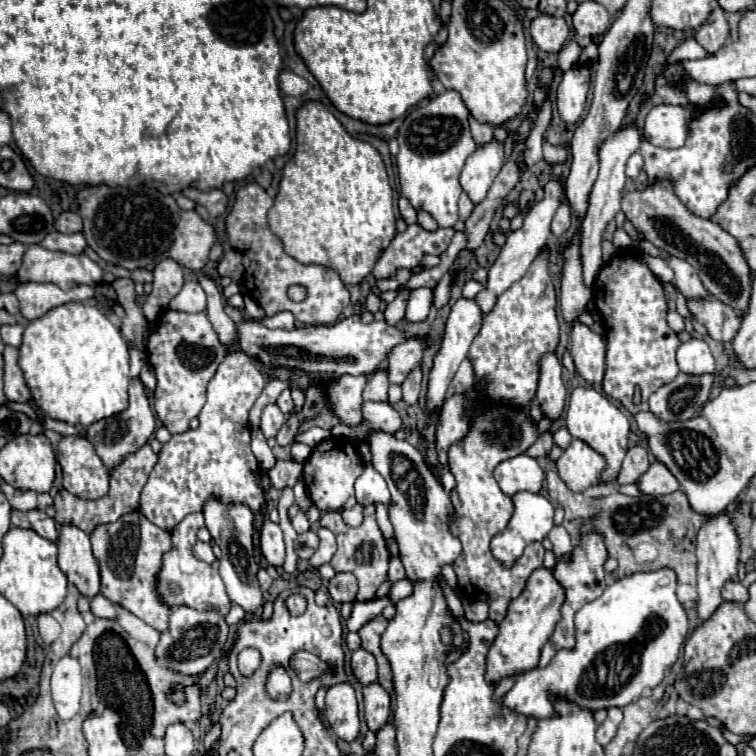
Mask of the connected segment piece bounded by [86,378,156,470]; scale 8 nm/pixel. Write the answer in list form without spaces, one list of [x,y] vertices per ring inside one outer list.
[[[136,378],[130,382],[130,406],[116,416],[94,422],[92,426],[88,426],[86,432],[88,432],[88,440],[96,448],[98,456],[104,460],[106,468],[112,470],[114,466],[118,466],[124,460],[126,454],[144,446],[148,442],[148,438],[154,434],[154,428],[156,428],[156,418],[154,418],[154,412],[150,406],[150,398],[144,394],[144,384]]]

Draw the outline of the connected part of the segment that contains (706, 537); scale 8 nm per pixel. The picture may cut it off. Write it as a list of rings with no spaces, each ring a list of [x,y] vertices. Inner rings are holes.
[[[712,516],[708,522],[700,528],[698,532],[698,546],[696,546],[696,556],[698,556],[698,618],[702,622],[710,620],[716,608],[724,602],[720,596],[720,590],[724,582],[732,580],[738,574],[738,534],[734,526],[730,524],[728,516]]]

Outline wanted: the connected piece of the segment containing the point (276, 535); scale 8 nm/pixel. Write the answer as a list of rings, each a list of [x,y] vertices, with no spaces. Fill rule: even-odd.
[[[266,520],[262,526],[262,534],[260,534],[260,546],[262,546],[262,554],[268,560],[268,564],[272,566],[282,566],[284,564],[284,538],[282,538],[282,530],[278,524]]]

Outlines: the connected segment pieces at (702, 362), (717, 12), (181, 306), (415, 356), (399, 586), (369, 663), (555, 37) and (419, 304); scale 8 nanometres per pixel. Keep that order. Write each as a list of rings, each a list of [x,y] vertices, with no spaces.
[[[690,338],[688,342],[680,344],[676,358],[678,358],[678,366],[682,372],[704,374],[704,372],[716,370],[714,356],[712,356],[708,344],[700,338]]]
[[[718,6],[714,8],[714,12],[710,14],[710,18],[696,30],[696,40],[710,52],[718,52],[726,38],[730,34],[730,28],[728,28],[728,20],[726,20],[726,12]]]
[[[186,282],[182,290],[170,300],[170,310],[206,312],[206,294],[198,282]]]
[[[412,336],[406,342],[394,346],[394,350],[390,350],[388,356],[390,384],[402,384],[408,372],[422,362],[422,354],[424,354],[422,336]]]
[[[406,578],[400,580],[400,582],[396,582],[396,584],[392,586],[392,590],[390,590],[390,598],[392,598],[392,602],[396,604],[396,602],[400,602],[402,598],[410,596],[410,590],[412,590],[412,586],[410,586],[410,582],[406,582]]]
[[[358,648],[352,652],[352,672],[354,676],[360,680],[362,686],[368,686],[370,682],[378,680],[378,672],[376,672],[376,660],[370,652],[366,652],[364,648]]]
[[[540,14],[530,24],[530,36],[534,44],[544,52],[560,52],[568,40],[568,24],[564,18]]]
[[[416,288],[410,294],[408,308],[406,308],[406,320],[410,322],[422,322],[426,320],[432,306],[432,290],[430,288]]]

